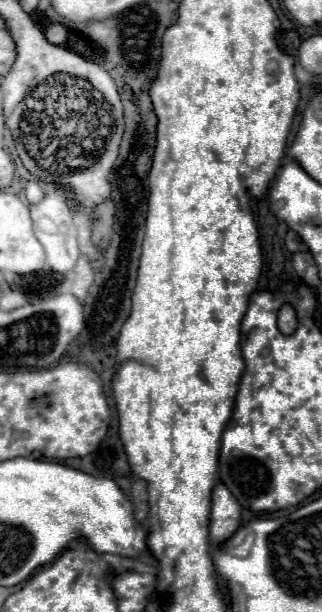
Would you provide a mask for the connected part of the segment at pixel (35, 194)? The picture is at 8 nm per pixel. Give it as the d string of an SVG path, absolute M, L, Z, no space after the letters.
M36 180L26 182L26 198L28 198L30 204L36 204L36 202L40 202L44 198L44 192L42 192L42 188L40 188L40 184Z

